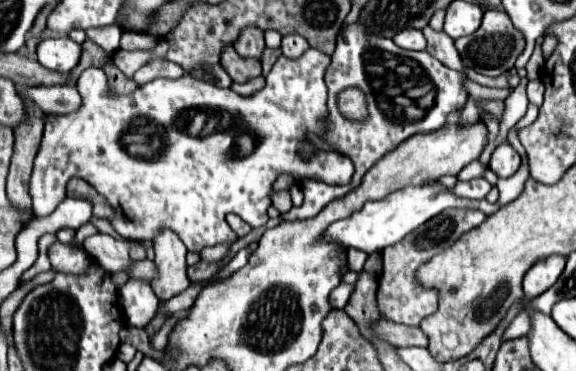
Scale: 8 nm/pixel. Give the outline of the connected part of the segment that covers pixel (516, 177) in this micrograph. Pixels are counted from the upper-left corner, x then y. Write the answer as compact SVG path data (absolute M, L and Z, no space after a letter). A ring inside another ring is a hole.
M522 163L522 165L520 165L520 171L516 171L510 179L500 179L500 181L498 181L498 191L500 191L498 205L500 205L500 207L506 207L508 203L512 203L512 201L522 193L524 183L526 183L528 177L530 177L528 165Z

